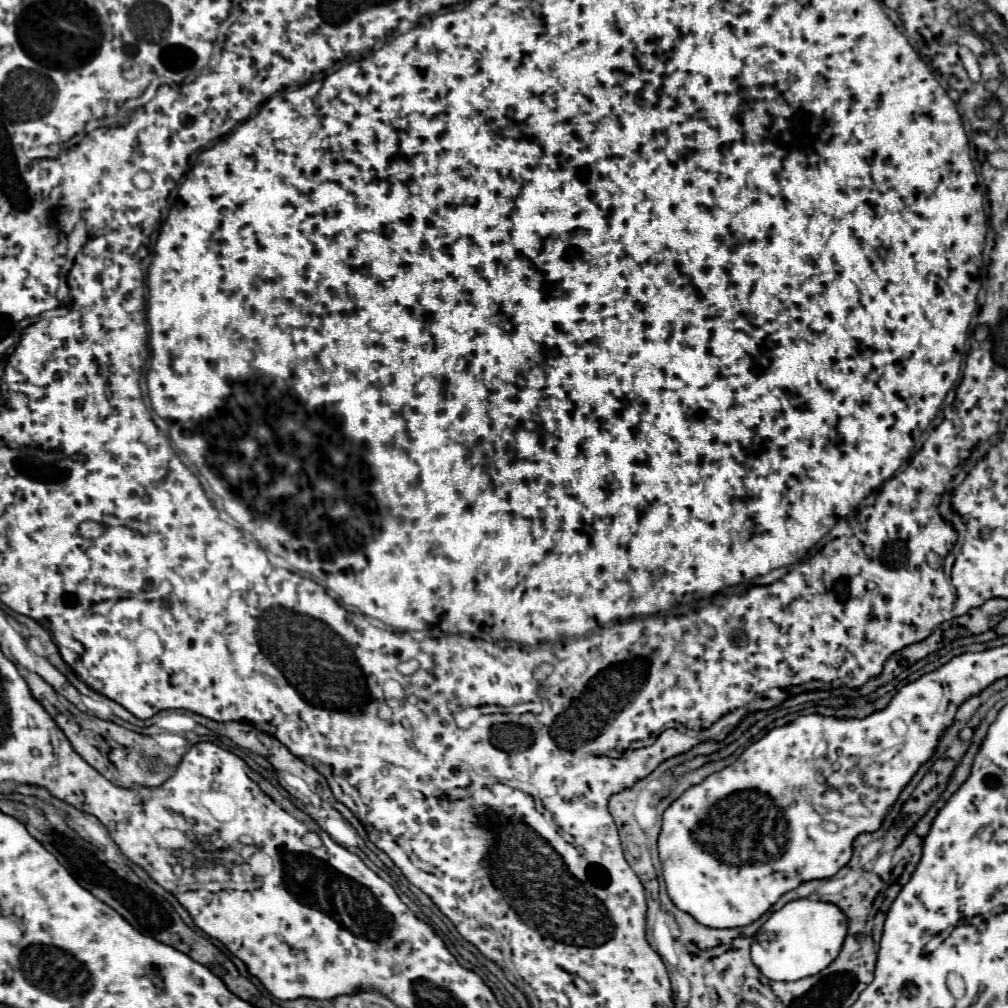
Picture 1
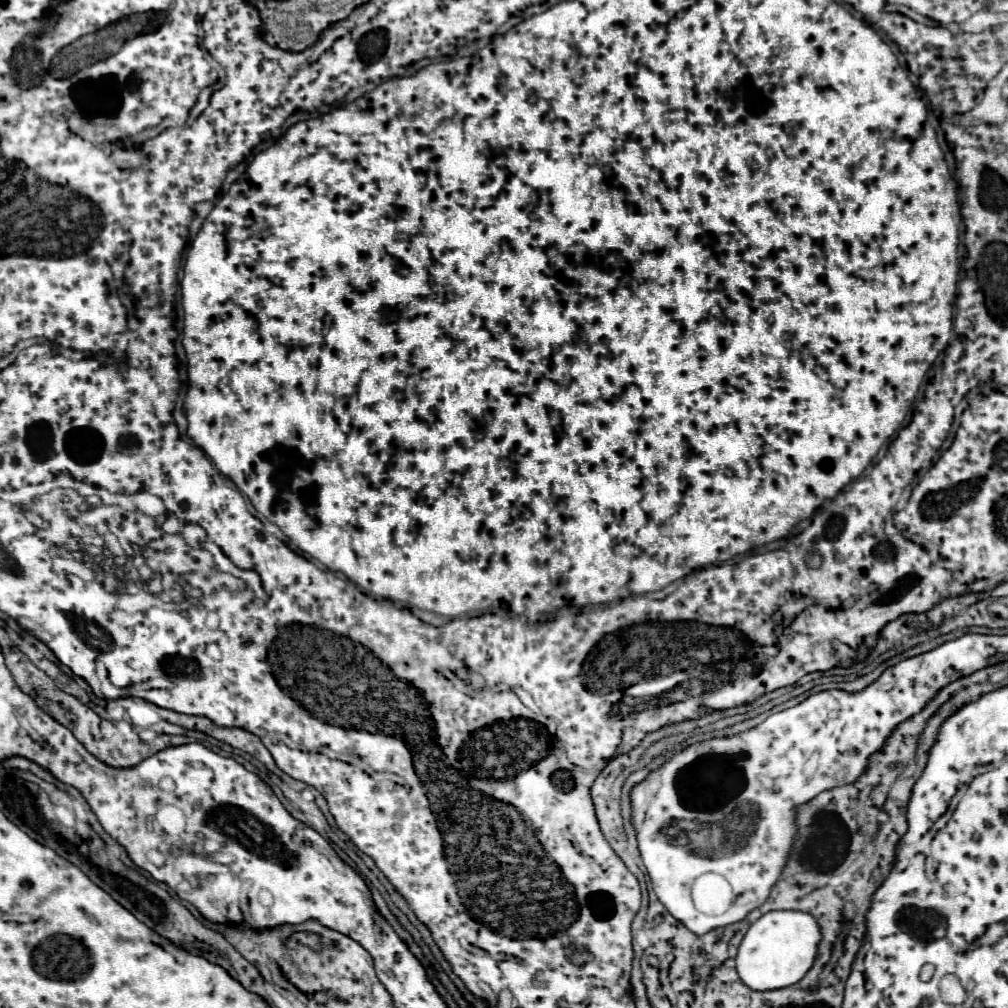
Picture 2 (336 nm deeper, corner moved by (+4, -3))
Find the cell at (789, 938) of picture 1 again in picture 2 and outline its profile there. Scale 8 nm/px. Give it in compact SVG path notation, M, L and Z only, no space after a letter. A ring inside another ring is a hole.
M768 911L750 925L738 947L738 975L742 983L754 991L774 991L790 987L798 983L812 967L820 939L822 933L812 915L802 911Z

